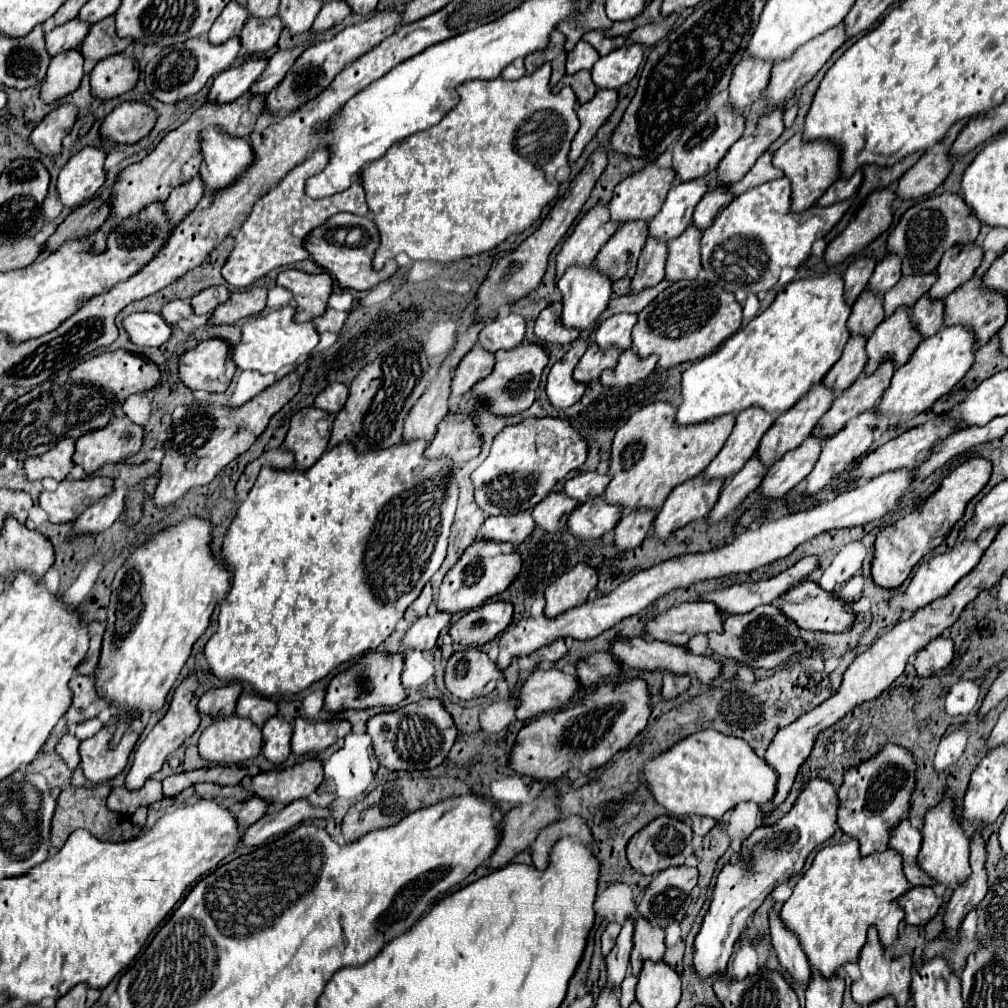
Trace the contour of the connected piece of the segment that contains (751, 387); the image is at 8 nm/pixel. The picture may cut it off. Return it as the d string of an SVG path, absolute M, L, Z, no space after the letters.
M823 274L787 284L763 314L727 338L725 344L721 344L721 348L717 348L713 354L701 358L683 372L683 402L677 412L677 424L687 426L721 414L737 414L751 404L759 404L769 414L787 412L801 396L809 392L813 384L821 382L831 366L841 358L843 346L851 336L847 328L849 314L851 306L843 298L843 278L839 274Z

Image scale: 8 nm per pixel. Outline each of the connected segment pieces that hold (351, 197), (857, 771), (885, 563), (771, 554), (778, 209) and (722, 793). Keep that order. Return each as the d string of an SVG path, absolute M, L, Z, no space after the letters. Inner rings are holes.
M317 148L311 158L297 164L279 184L275 184L275 188L271 188L265 196L261 196L261 200L251 208L251 214L241 224L241 230L235 236L235 248L227 264L223 266L223 276L231 286L249 288L257 278L265 276L267 272L279 266L305 260L309 256L309 252L305 252L303 248L305 236L317 224L323 224L329 216L345 210L351 214L363 214L363 216L369 212L365 204L365 192L361 190L361 184L359 184L361 180L353 182L349 190L329 198L321 198L321 200L313 200L305 194L303 190L305 180L315 172L319 172L319 168L327 164L327 160L329 160L329 150Z
M885 744L873 758L853 766L839 788L839 814L837 824L841 830L859 840L861 856L873 852L885 852L889 846L891 830L907 818L911 808L911 794L915 792L915 772L917 764L913 754L897 744Z
M971 458L969 462L963 462L957 466L949 476L943 478L937 492L933 492L921 506L915 508L915 512L907 514L905 518L897 520L895 524L883 528L875 538L875 552L871 560L871 578L873 584L883 590L897 590L913 570L913 566L933 548L937 548L957 520L963 518L967 502L977 496L985 484L989 482L993 464L985 458Z
M885 472L885 474L881 474L881 476L873 478L873 480L857 486L857 488L851 488L849 492L837 494L829 502L815 504L811 510L787 514L785 518L779 518L779 520L767 518L759 526L747 528L729 546L723 546L723 548L717 548L717 550L709 550L709 552L703 552L703 554L679 556L679 558L667 560L663 564L657 564L653 568L641 570L635 576L631 576L629 580L621 582L613 592L597 596L593 600L587 600L581 606L569 608L567 612L563 612L557 618L547 618L547 616L523 618L515 626L509 626L501 634L497 666L499 666L499 670L505 670L513 662L513 658L519 658L523 654L531 654L531 652L539 650L541 646L551 644L557 638L565 638L565 636L571 636L571 638L577 638L577 640L595 638L603 630L615 626L623 618L629 618L629 616L641 612L643 608L651 606L657 598L661 598L663 594L667 594L667 592L671 592L675 588L691 586L691 584L695 584L699 580L719 578L719 576L727 576L727 574L739 574L739 572L747 574L751 570L757 570L759 566L771 564L773 560L779 560L779 558L791 554L799 544L819 536L825 530L851 528L851 526L861 526L861 524L879 520L889 510L895 508L899 498L907 490L911 490L913 484L915 484L913 472Z
M785 176L749 188L737 196L703 232L703 268L713 270L717 284L727 292L735 292L739 288L747 294L767 292L777 284L781 268L799 266L811 254L811 244L817 238L823 238L849 208L851 200L845 200L827 208L813 204L803 212L793 212L791 182Z
M701 730L645 762L639 772L639 784L651 792L655 802L659 802L669 816L683 818L699 814L719 820L727 810L735 808L743 800L755 804L769 802L777 780L773 768L769 768L765 760L759 760L745 740L717 730Z

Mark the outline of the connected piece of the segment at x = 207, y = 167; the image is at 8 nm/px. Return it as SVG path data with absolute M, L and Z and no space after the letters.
M207 126L199 132L203 162L201 162L201 178L205 180L205 192L217 192L217 188L225 188L225 184L233 184L233 180L245 172L249 160L253 160L253 152L249 152L249 142L245 138L231 136L219 126Z

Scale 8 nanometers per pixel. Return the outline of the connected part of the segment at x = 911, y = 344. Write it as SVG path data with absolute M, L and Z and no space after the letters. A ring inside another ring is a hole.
M899 308L893 316L885 318L867 340L869 362L865 372L875 372L883 358L891 358L895 366L903 366L921 342L921 334L911 322L909 308Z

